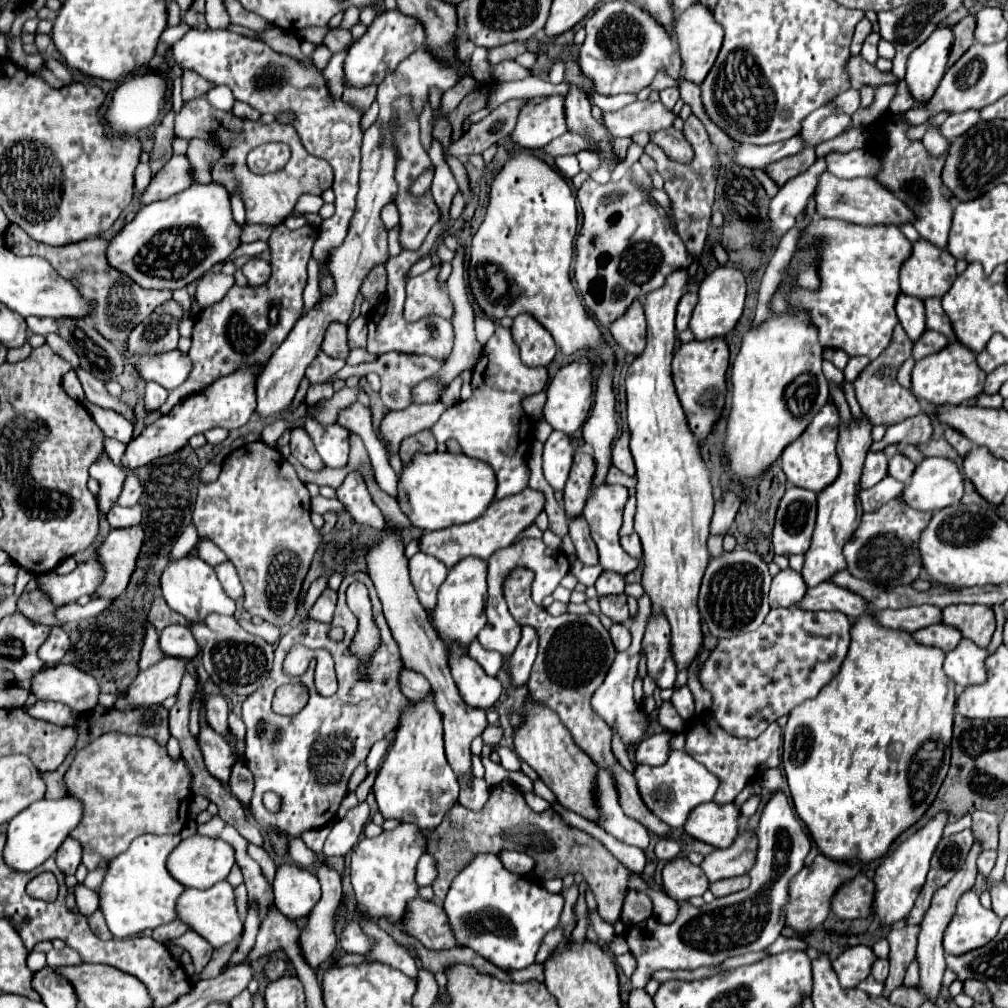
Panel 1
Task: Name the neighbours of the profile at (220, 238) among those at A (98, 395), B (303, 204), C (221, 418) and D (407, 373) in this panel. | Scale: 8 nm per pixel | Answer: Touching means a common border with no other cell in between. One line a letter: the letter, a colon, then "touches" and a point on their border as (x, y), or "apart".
A: apart
B: apart
C: apart
D: apart

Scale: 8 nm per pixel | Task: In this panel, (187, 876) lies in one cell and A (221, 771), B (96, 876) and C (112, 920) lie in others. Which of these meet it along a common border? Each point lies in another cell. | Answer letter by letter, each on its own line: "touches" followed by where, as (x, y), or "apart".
A: apart
B: apart
C: touches (170, 872)

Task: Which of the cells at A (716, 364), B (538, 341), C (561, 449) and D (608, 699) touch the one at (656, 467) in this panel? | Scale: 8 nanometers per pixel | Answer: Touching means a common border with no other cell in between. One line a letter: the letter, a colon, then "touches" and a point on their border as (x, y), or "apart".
A: touches (680, 403)
B: apart
C: apart
D: touches (650, 601)

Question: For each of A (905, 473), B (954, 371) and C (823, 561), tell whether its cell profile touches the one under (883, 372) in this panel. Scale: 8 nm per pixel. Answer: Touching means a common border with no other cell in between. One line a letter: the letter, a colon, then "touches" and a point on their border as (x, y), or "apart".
A: apart
B: touches (915, 396)
C: touches (869, 419)

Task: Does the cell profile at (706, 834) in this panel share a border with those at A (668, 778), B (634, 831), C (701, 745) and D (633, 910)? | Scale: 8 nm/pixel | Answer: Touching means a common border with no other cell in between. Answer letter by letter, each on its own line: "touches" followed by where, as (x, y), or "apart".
A: touches (694, 809)
B: apart
C: touches (722, 803)
D: apart

